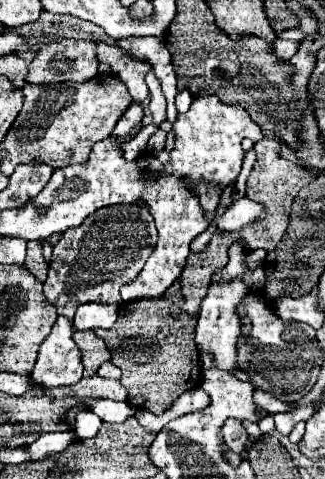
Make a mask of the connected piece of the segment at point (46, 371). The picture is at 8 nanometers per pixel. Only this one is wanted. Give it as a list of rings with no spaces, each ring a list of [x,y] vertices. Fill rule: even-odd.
[[[58,317],[50,335],[42,341],[30,377],[44,387],[74,385],[82,379],[80,349],[72,339],[72,321]]]

